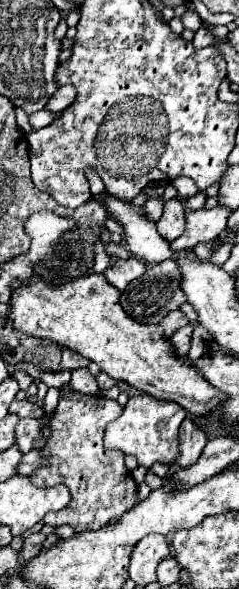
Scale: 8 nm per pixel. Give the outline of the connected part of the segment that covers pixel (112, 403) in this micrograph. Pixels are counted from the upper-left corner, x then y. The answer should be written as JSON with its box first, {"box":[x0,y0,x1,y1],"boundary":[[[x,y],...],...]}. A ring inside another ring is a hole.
{"box":[29,392,137,532],"boundary":[[[79,392],[69,398],[61,398],[51,422],[49,422],[49,438],[43,448],[47,454],[47,462],[35,470],[29,480],[41,488],[51,488],[63,484],[71,492],[71,502],[61,510],[47,514],[45,524],[57,528],[69,524],[75,532],[97,530],[109,524],[113,518],[121,518],[131,506],[137,504],[137,484],[131,472],[125,468],[123,452],[107,450],[103,446],[103,430],[105,426],[119,418],[123,408],[117,400],[109,400],[103,396],[83,396]],[[55,454],[55,456],[53,456]]]}

